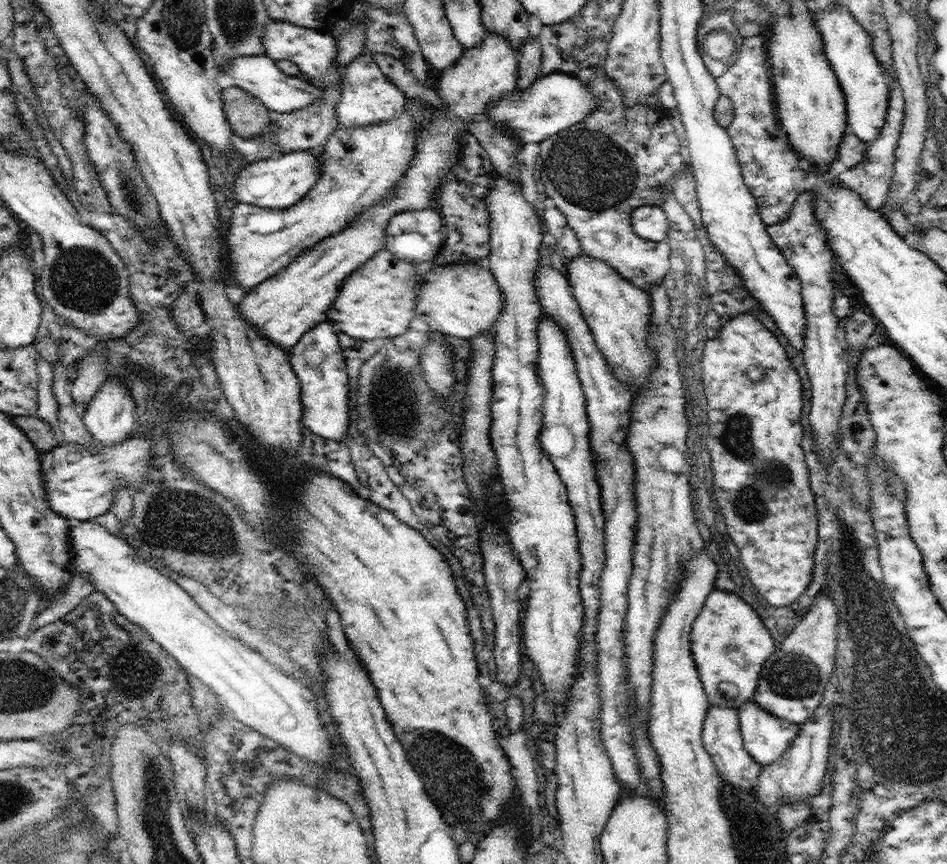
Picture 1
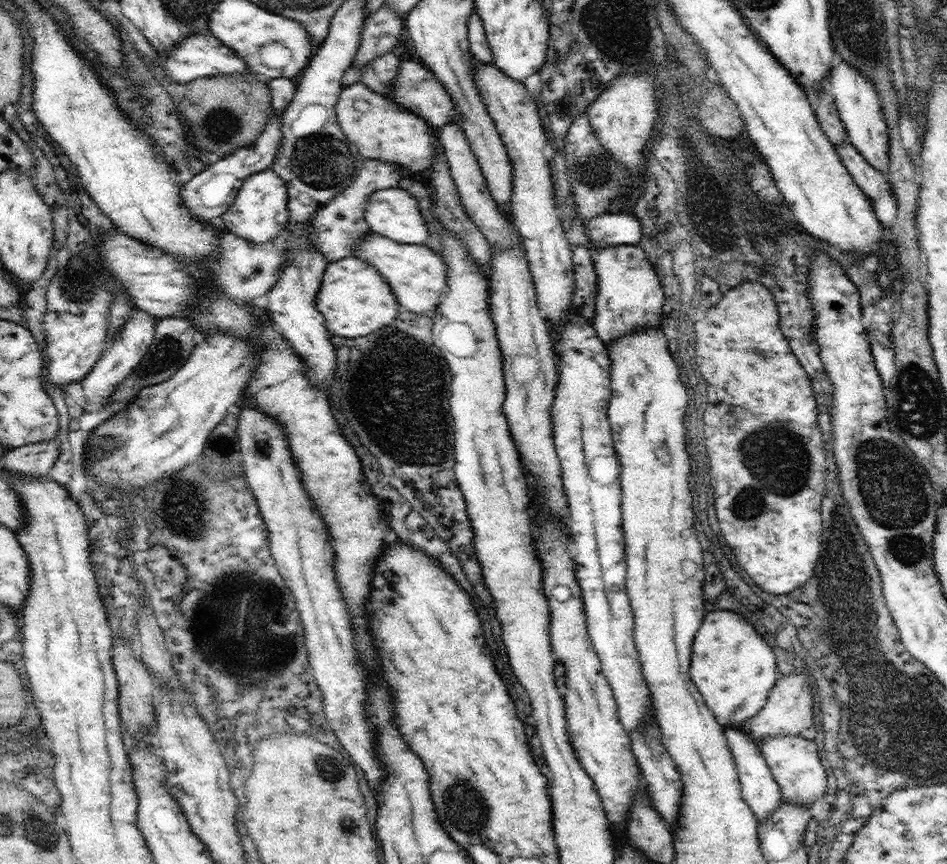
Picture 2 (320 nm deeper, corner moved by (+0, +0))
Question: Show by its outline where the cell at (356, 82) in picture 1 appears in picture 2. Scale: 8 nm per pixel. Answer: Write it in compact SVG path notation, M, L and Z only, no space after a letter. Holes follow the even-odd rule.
M362 82L343 87L335 107L342 132L356 145L359 153L368 160L392 162L413 173L422 172L433 165L437 148L430 123L422 117L404 110L392 99L374 92Z

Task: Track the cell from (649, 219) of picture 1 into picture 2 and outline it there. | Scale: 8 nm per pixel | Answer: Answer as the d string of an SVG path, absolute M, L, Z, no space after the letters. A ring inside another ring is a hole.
M610 213L588 219L582 225L586 243L581 248L592 253L605 246L638 245L641 239L641 220L634 213Z

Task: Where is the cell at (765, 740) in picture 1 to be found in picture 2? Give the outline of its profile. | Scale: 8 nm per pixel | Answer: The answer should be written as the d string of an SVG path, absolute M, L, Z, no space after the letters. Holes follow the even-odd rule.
M765 736L754 738L762 756L779 785L783 799L794 805L812 805L821 800L827 790L826 772L813 740L800 736Z

